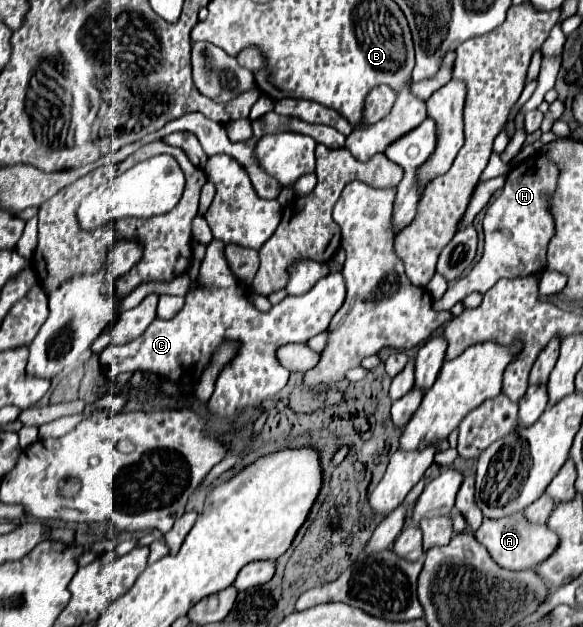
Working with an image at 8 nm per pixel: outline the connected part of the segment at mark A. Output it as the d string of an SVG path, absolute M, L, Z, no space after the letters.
M522 511L506 515L502 519L484 519L480 529L476 531L476 541L488 549L488 553L500 567L510 571L532 569L534 565L538 567L558 549L558 535L550 531L548 525L534 525L526 521Z

